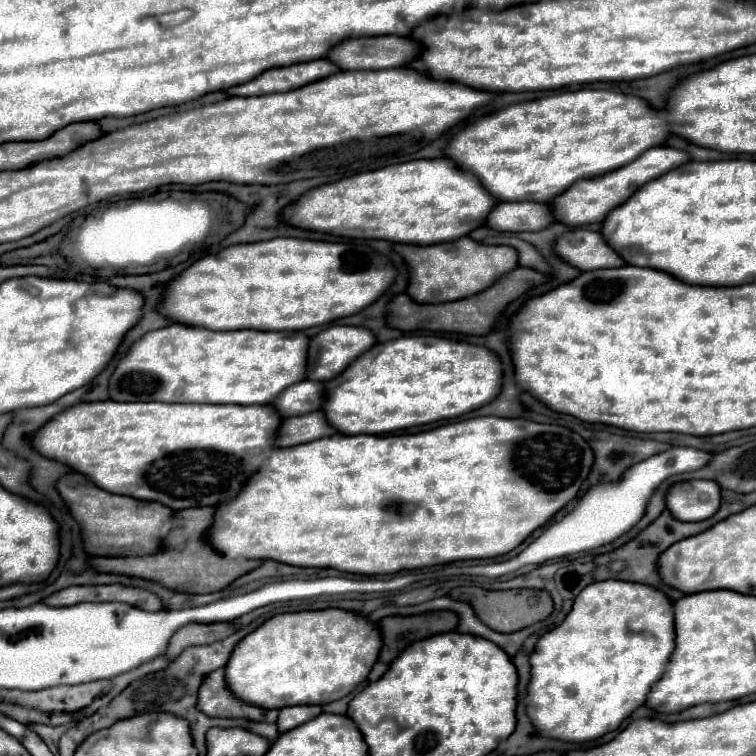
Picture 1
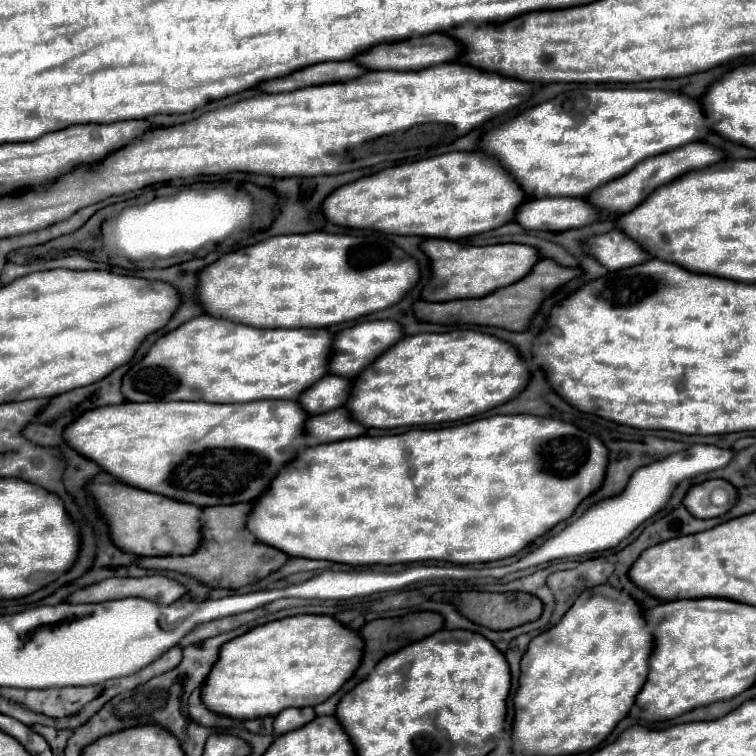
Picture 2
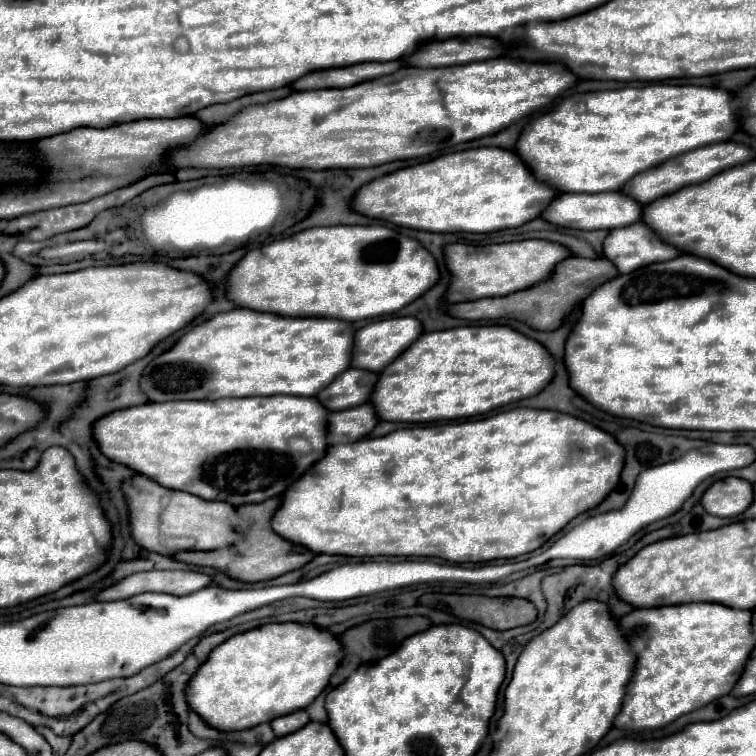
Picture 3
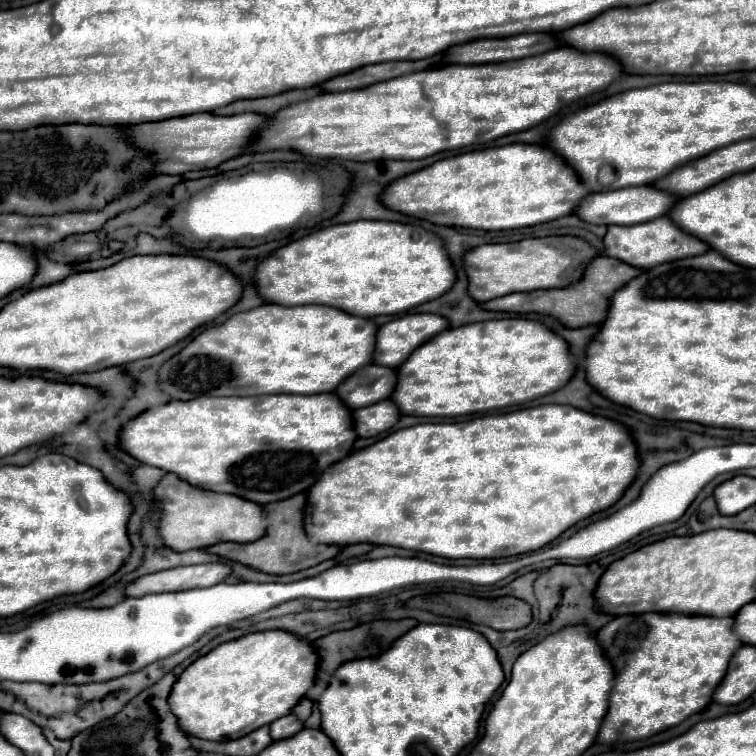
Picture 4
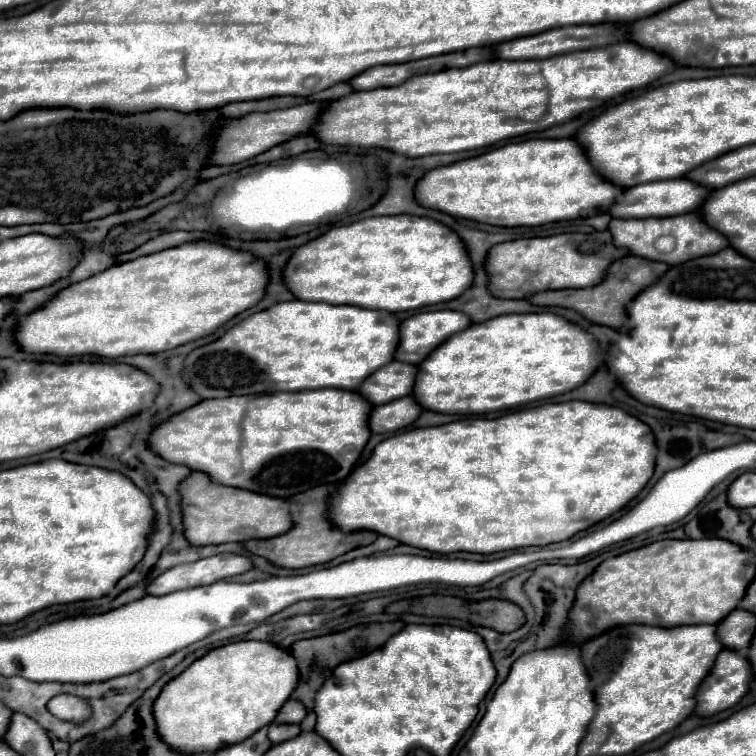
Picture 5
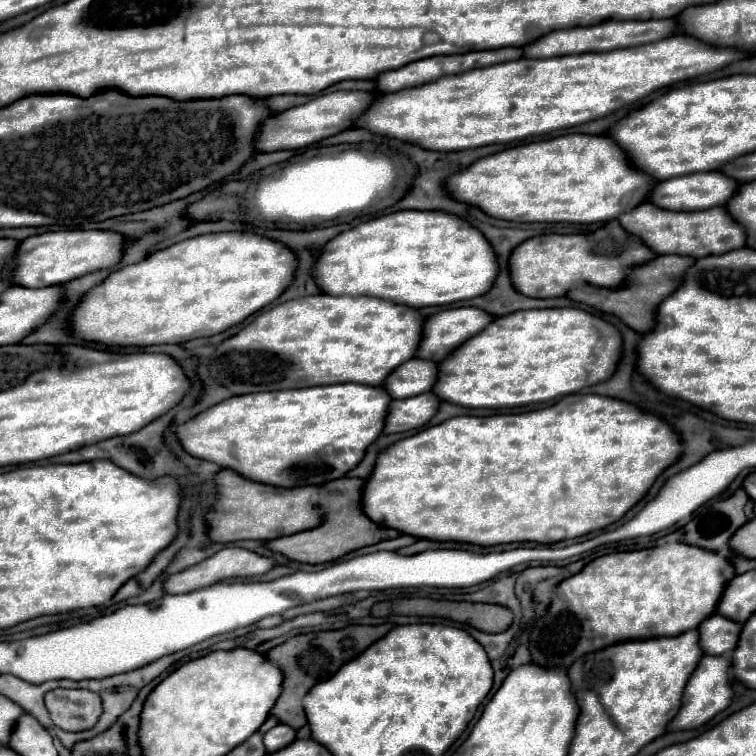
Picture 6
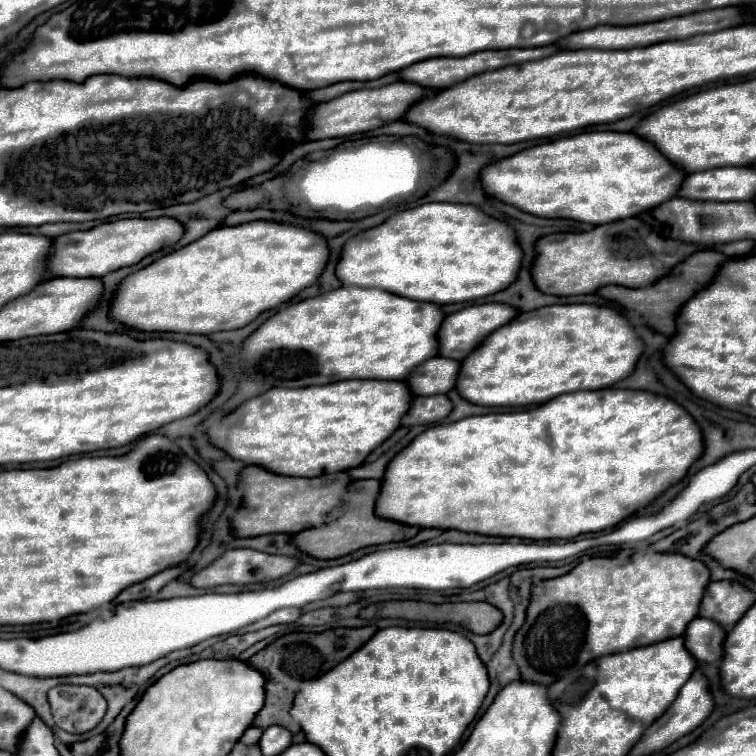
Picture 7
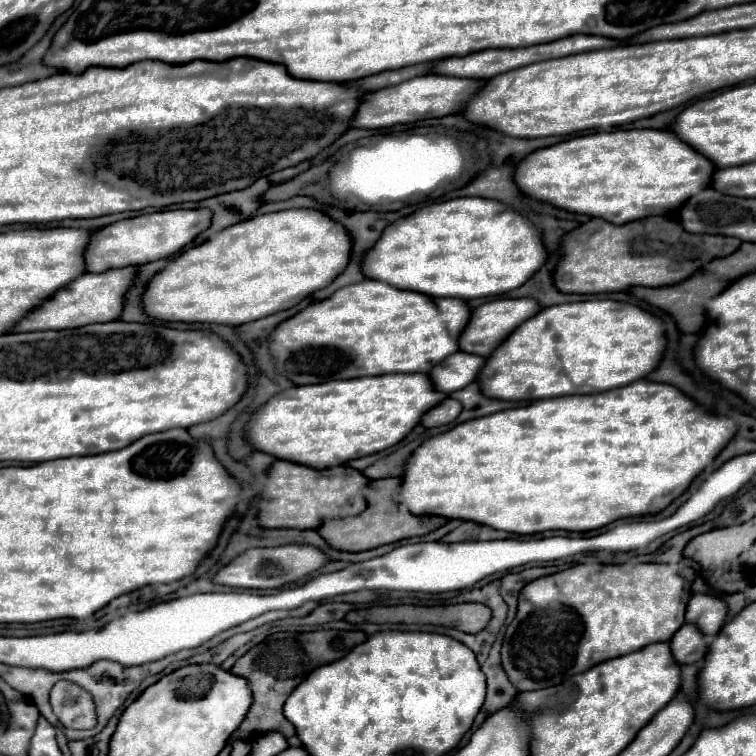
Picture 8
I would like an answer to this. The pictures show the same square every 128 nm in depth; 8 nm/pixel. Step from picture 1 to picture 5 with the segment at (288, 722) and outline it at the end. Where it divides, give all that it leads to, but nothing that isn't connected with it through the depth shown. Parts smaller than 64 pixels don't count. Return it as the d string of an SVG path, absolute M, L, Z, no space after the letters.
M270 724L268 728L268 738L272 744L280 744L286 742L288 738L296 738L296 734L300 734L298 724Z

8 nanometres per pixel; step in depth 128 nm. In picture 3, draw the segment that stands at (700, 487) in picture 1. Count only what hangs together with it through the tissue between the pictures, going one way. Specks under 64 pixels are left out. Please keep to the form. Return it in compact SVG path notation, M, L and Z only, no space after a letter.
M722 478L716 480L702 496L702 506L706 512L720 518L734 518L742 514L754 500L752 482L744 482L742 478Z

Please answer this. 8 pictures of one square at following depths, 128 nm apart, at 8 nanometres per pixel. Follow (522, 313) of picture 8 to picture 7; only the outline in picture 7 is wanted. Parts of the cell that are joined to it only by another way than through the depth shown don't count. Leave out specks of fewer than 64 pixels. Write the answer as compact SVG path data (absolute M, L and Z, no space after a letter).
M488 302L488 304L474 304L468 306L460 312L448 314L442 322L438 340L440 340L440 356L444 358L454 358L454 360L464 360L476 346L480 346L480 342L484 342L484 338L488 338L488 334L492 334L494 330L498 330L500 326L512 322L512 318L516 318L520 312L508 304L500 304L500 302Z

